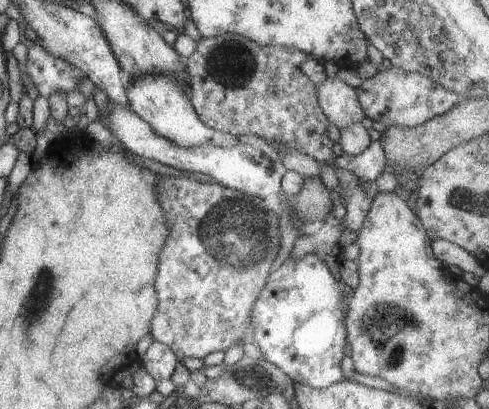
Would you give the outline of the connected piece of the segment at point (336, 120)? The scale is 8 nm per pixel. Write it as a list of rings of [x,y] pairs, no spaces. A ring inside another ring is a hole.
[[[339,76],[315,84],[315,94],[322,112],[337,129],[361,123],[367,117],[357,92]]]

